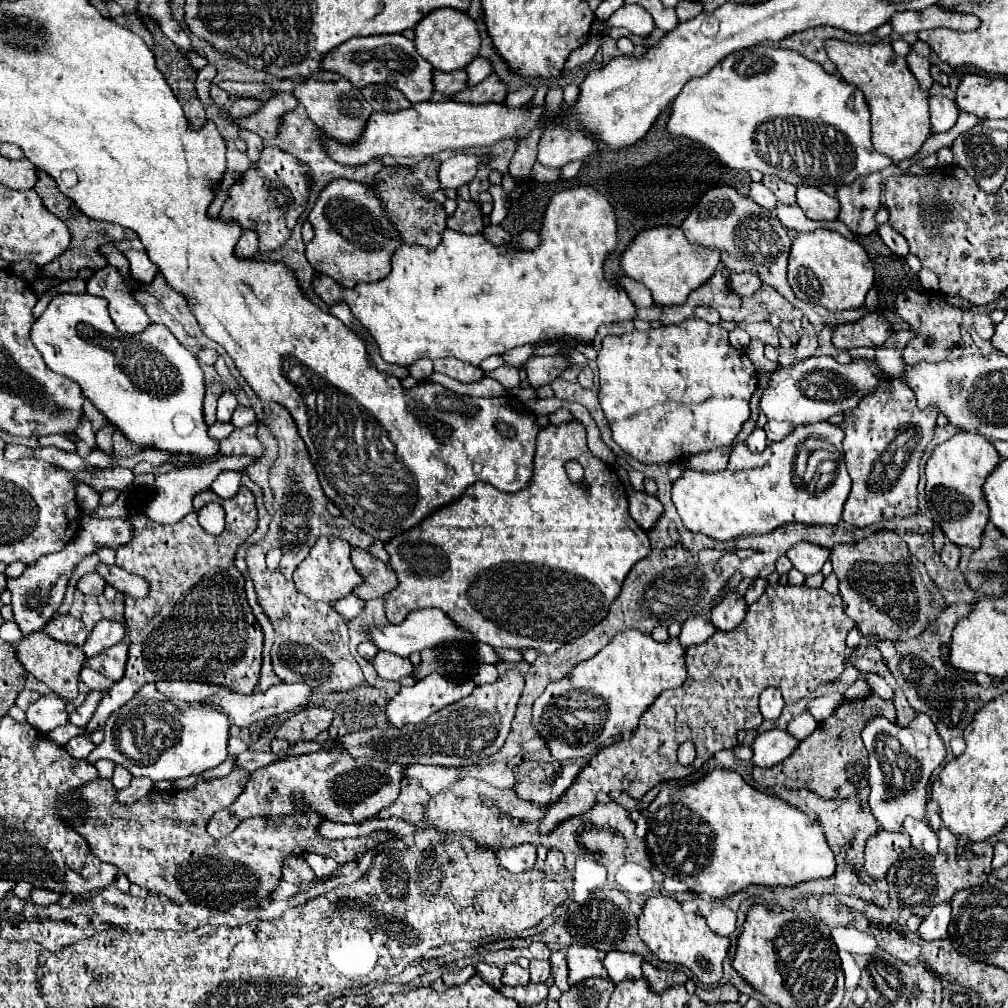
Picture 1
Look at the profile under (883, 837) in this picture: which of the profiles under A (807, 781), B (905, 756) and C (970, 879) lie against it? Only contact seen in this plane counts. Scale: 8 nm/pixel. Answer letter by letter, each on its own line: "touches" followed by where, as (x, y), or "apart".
A: apart
B: touches (892, 831)
C: touches (895, 860)

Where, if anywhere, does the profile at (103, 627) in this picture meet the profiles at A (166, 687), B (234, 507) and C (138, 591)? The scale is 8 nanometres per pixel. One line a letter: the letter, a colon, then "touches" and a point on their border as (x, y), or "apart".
A: apart
B: touches (126, 630)
C: apart

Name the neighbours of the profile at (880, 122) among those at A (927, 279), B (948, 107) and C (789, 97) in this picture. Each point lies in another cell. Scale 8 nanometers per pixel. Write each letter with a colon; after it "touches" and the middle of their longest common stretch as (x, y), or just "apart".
A: apart
B: touches (929, 115)
C: touches (861, 91)

